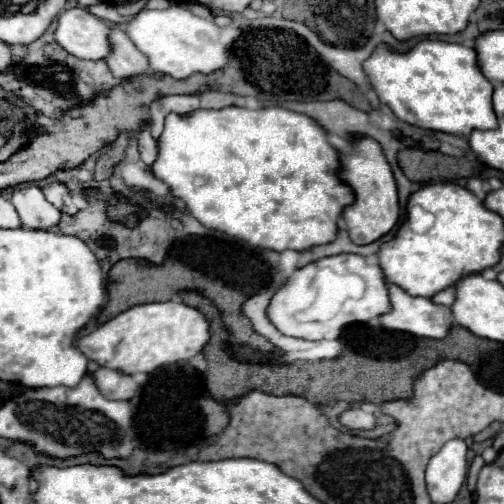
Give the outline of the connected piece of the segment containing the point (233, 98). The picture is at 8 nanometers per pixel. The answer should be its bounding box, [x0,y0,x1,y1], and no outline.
[200,90,244,108]

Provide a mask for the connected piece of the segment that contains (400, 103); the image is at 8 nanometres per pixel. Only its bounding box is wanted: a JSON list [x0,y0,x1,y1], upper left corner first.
[362,40,498,136]

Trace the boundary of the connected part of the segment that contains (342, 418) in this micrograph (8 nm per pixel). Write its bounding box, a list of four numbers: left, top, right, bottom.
[338,408,376,430]

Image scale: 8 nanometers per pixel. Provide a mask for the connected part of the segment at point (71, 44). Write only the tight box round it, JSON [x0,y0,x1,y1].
[54,8,110,60]

